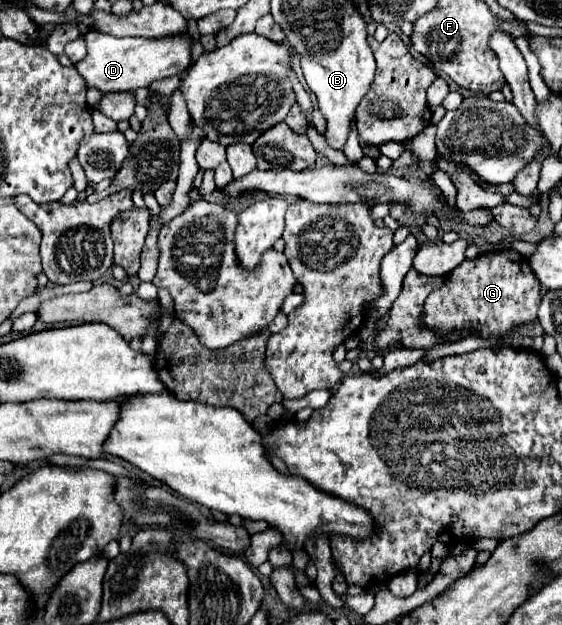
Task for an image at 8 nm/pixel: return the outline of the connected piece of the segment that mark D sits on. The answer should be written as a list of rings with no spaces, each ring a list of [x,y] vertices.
[[[95,30],[85,36],[87,56],[75,64],[87,86],[105,92],[131,92],[147,88],[153,80],[163,80],[181,74],[191,64],[191,36],[187,32],[163,38],[113,38]]]

